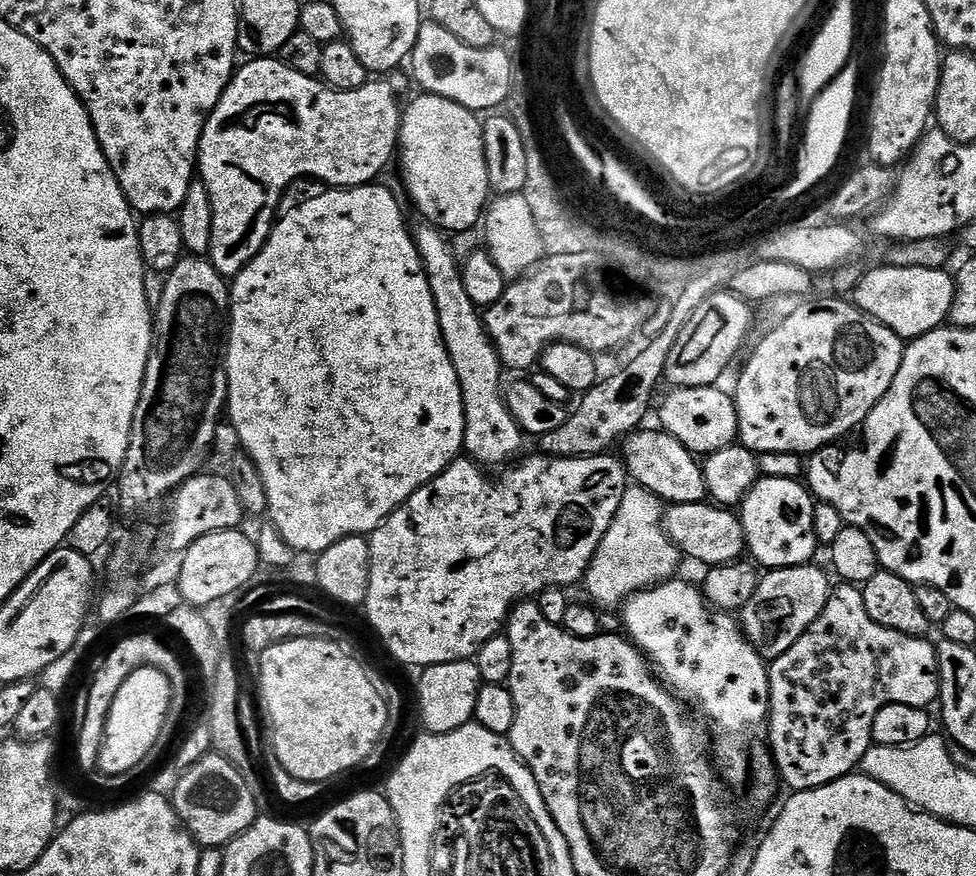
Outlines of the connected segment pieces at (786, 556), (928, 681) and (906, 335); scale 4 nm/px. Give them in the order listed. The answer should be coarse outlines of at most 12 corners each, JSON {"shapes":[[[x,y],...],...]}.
{"shapes":[[[758,479],[738,508],[764,570],[813,563],[811,491]],[[833,587],[768,670],[792,792],[859,769],[887,704],[940,698],[936,644]],[[872,268],[851,303],[905,342],[952,315],[953,273]]]}

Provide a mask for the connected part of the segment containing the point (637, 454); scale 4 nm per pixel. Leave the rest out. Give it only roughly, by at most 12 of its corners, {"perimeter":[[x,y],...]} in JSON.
{"perimeter":[[663,430],[622,440],[633,485],[665,505],[707,497],[701,463]]}

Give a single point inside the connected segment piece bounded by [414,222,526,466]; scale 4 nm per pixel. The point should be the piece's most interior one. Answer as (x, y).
(491, 435)

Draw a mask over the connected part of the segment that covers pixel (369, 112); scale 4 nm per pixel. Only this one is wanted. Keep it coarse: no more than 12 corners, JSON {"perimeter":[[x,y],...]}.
{"perimeter":[[278,58],[237,67],[202,130],[212,265],[260,253],[299,176],[371,184],[402,104]]}

